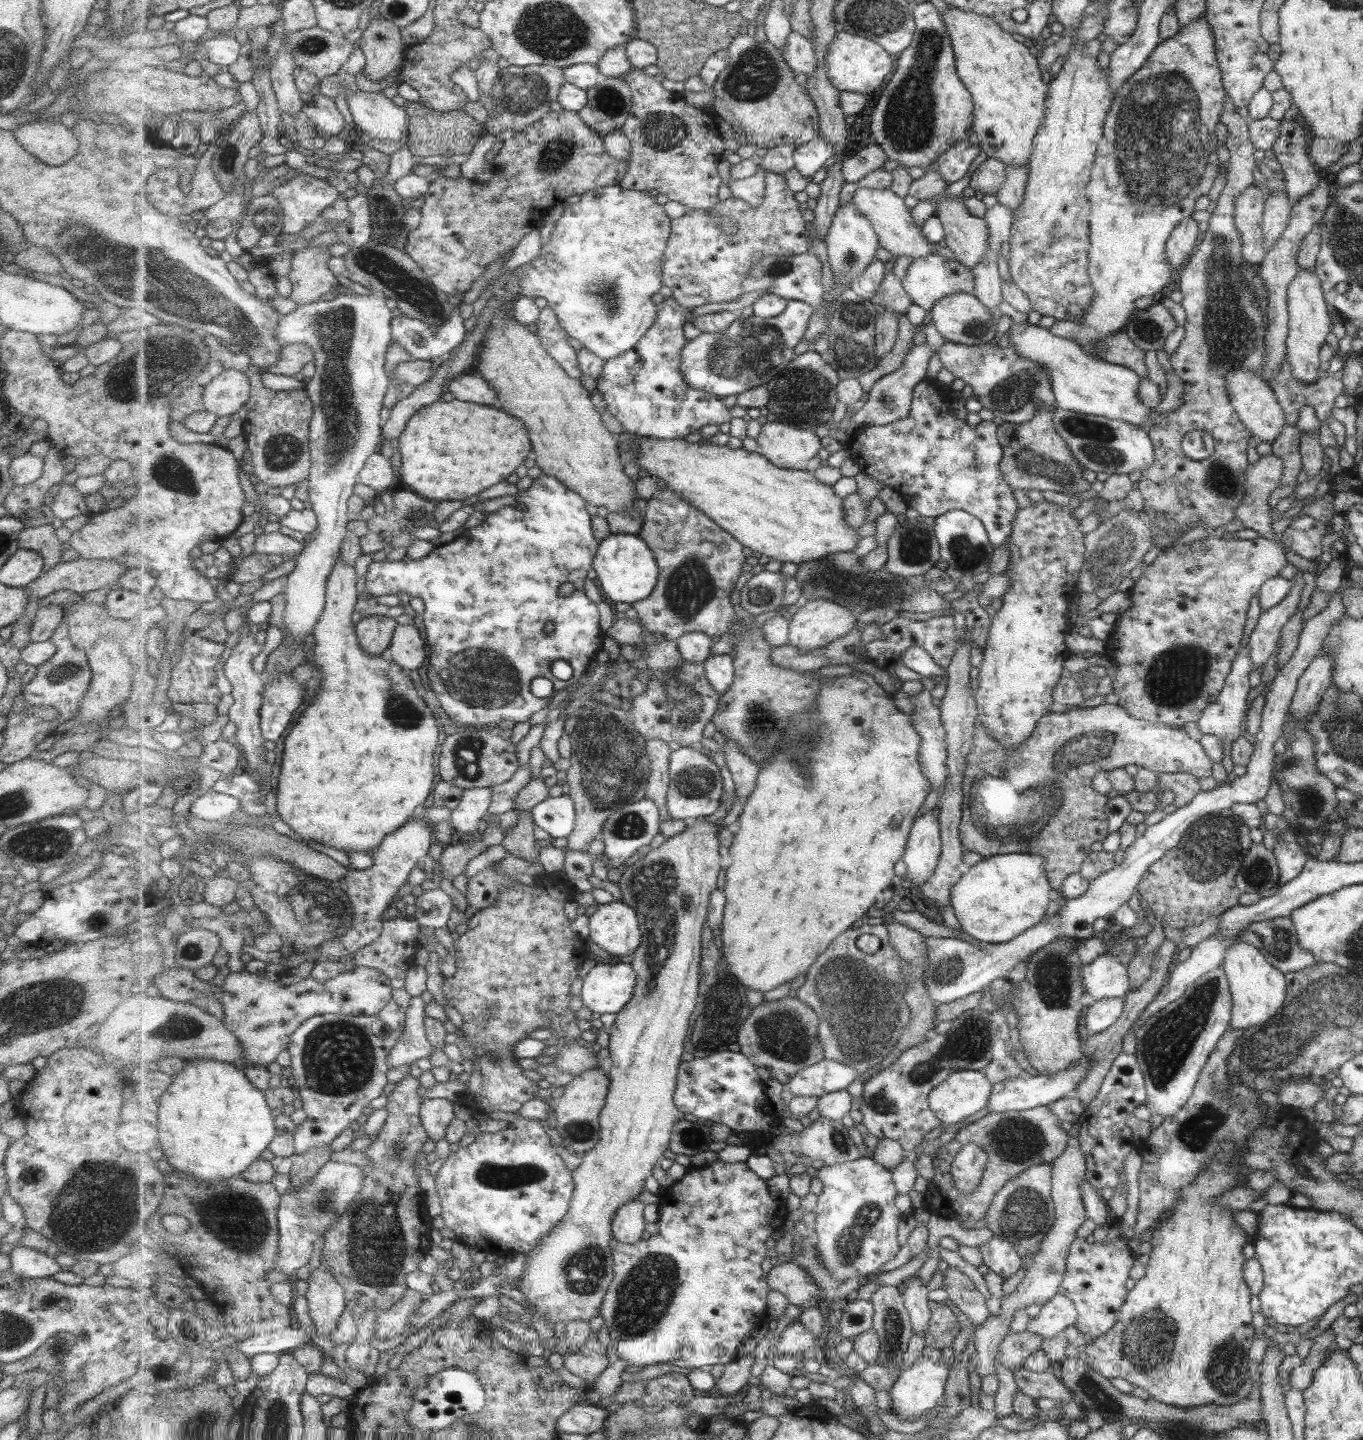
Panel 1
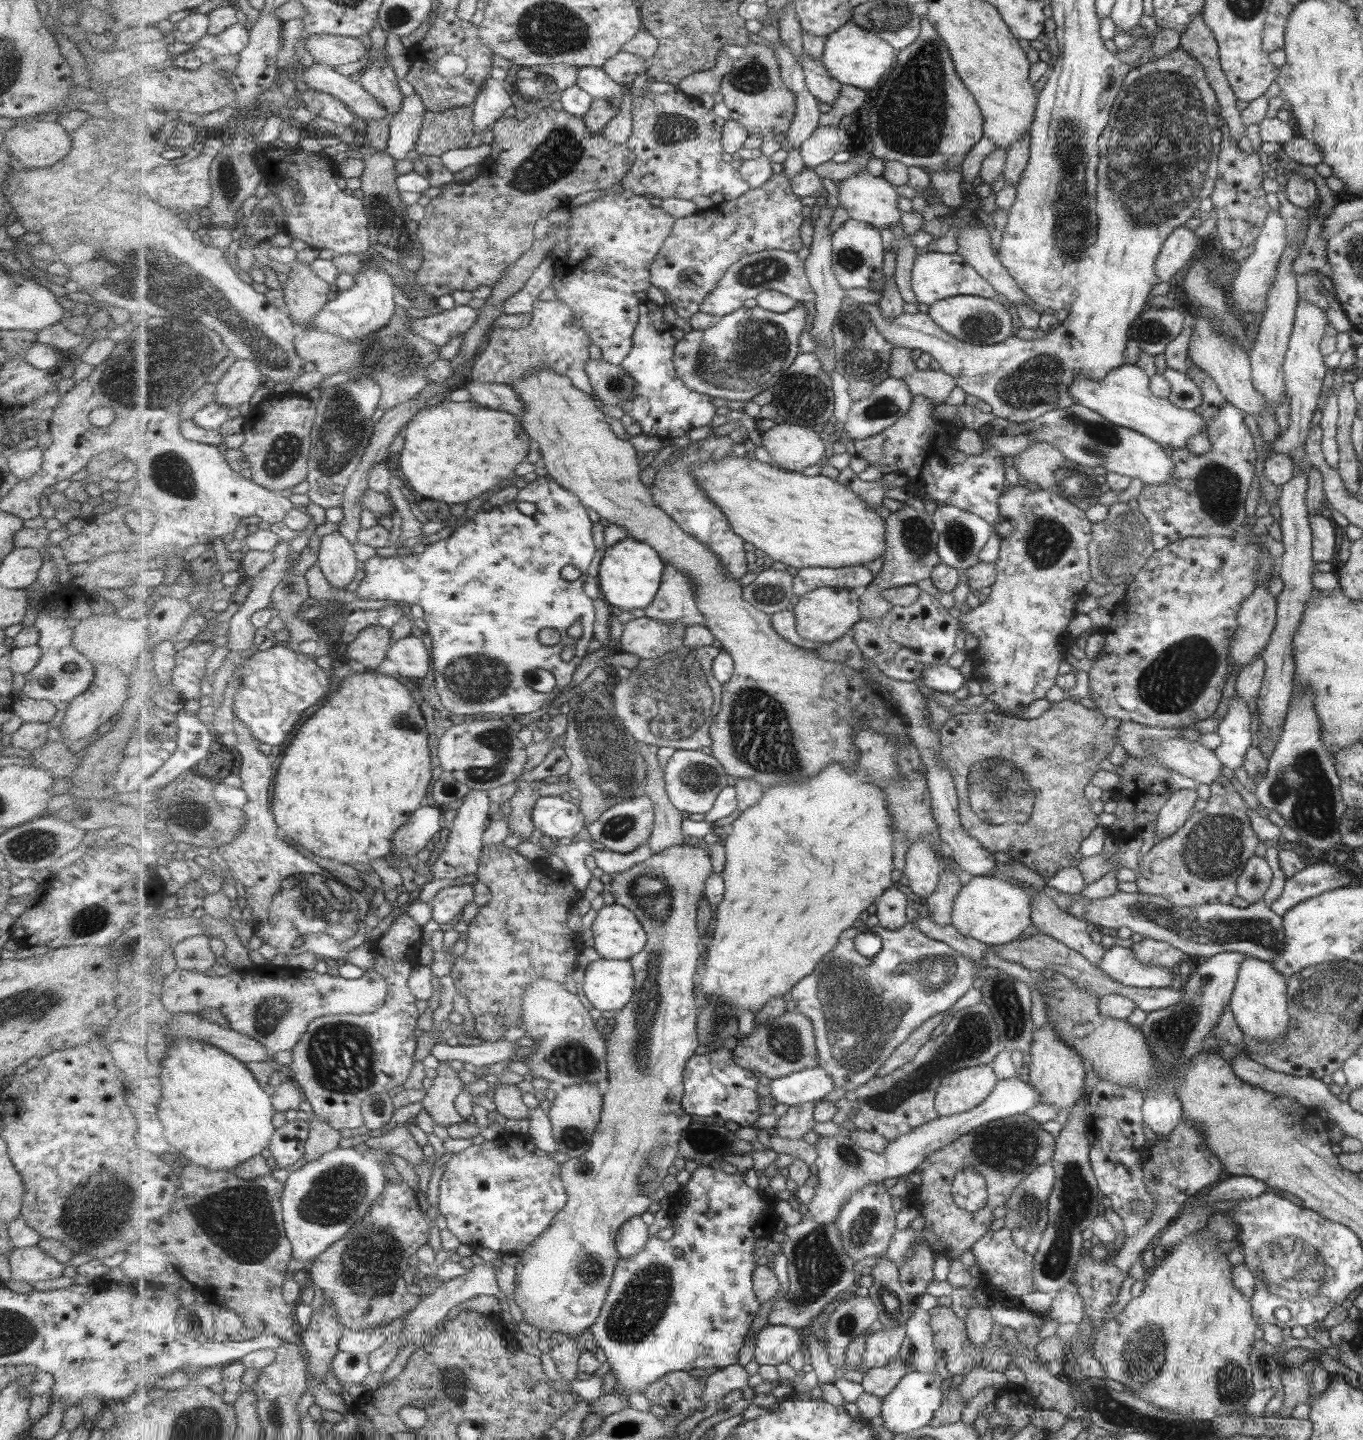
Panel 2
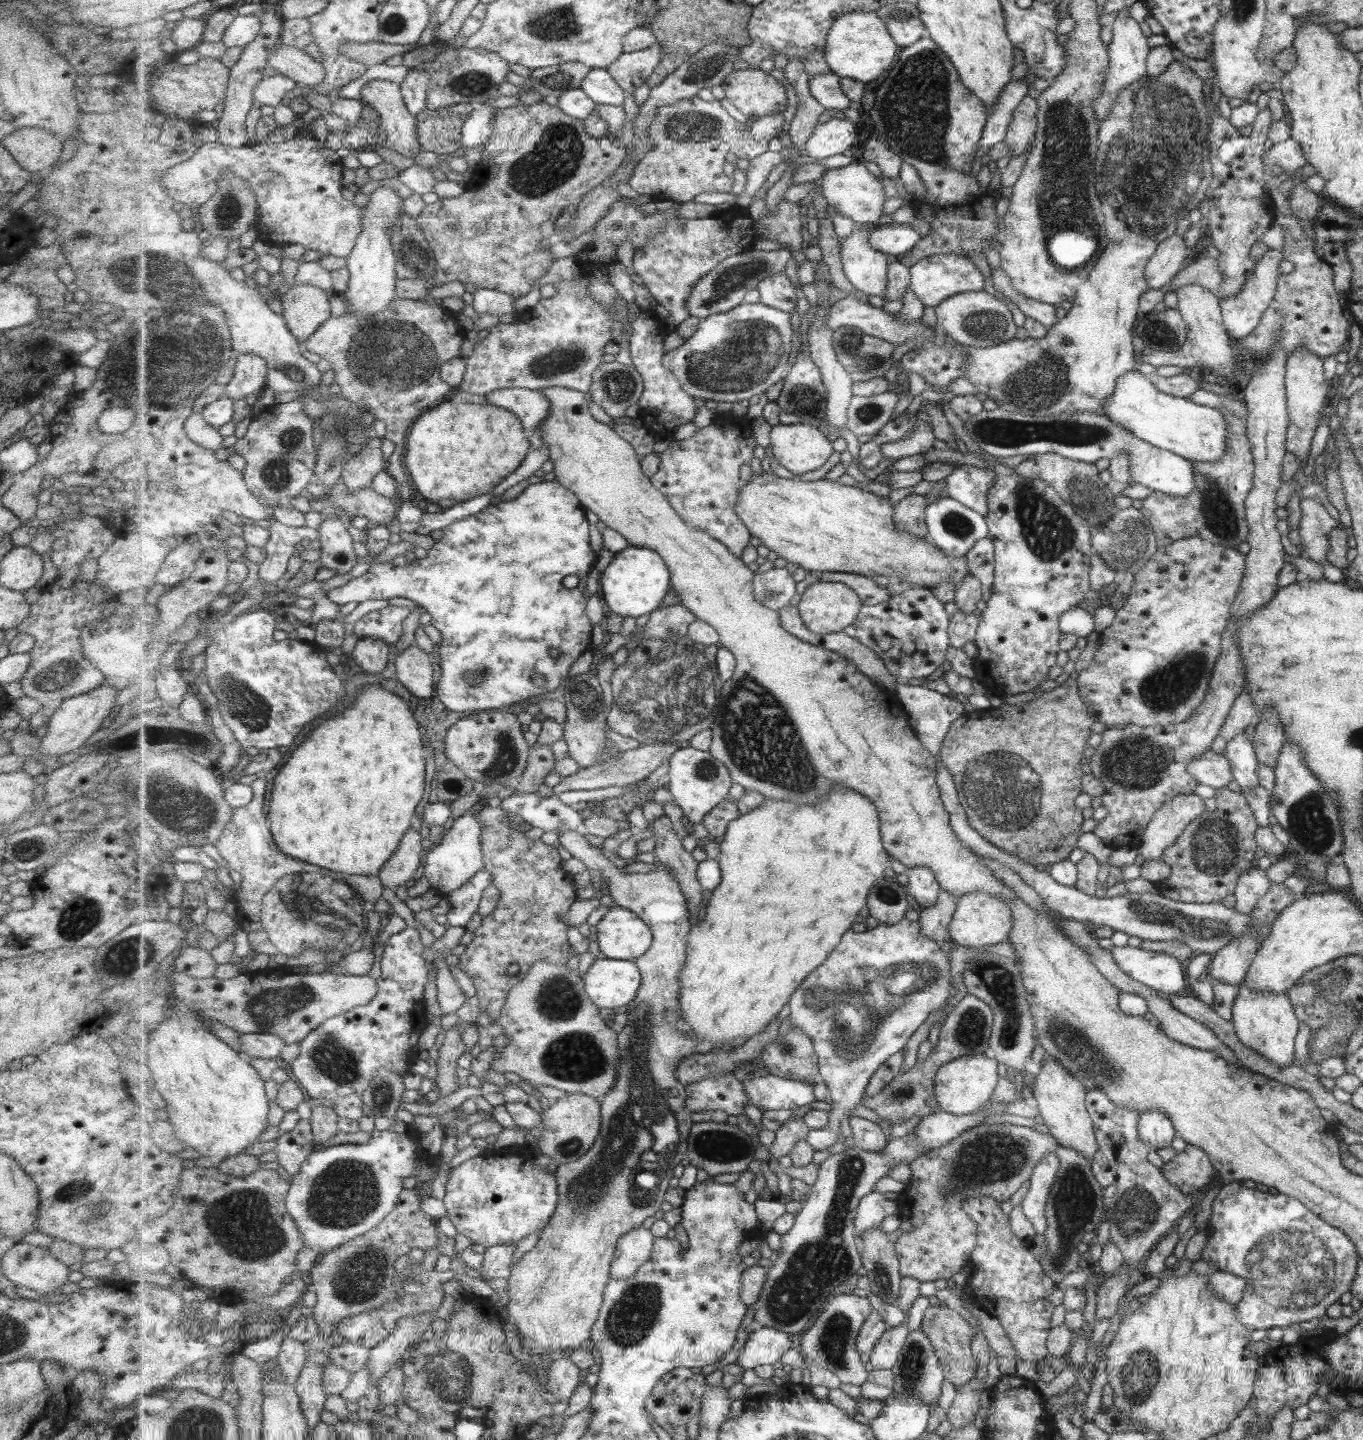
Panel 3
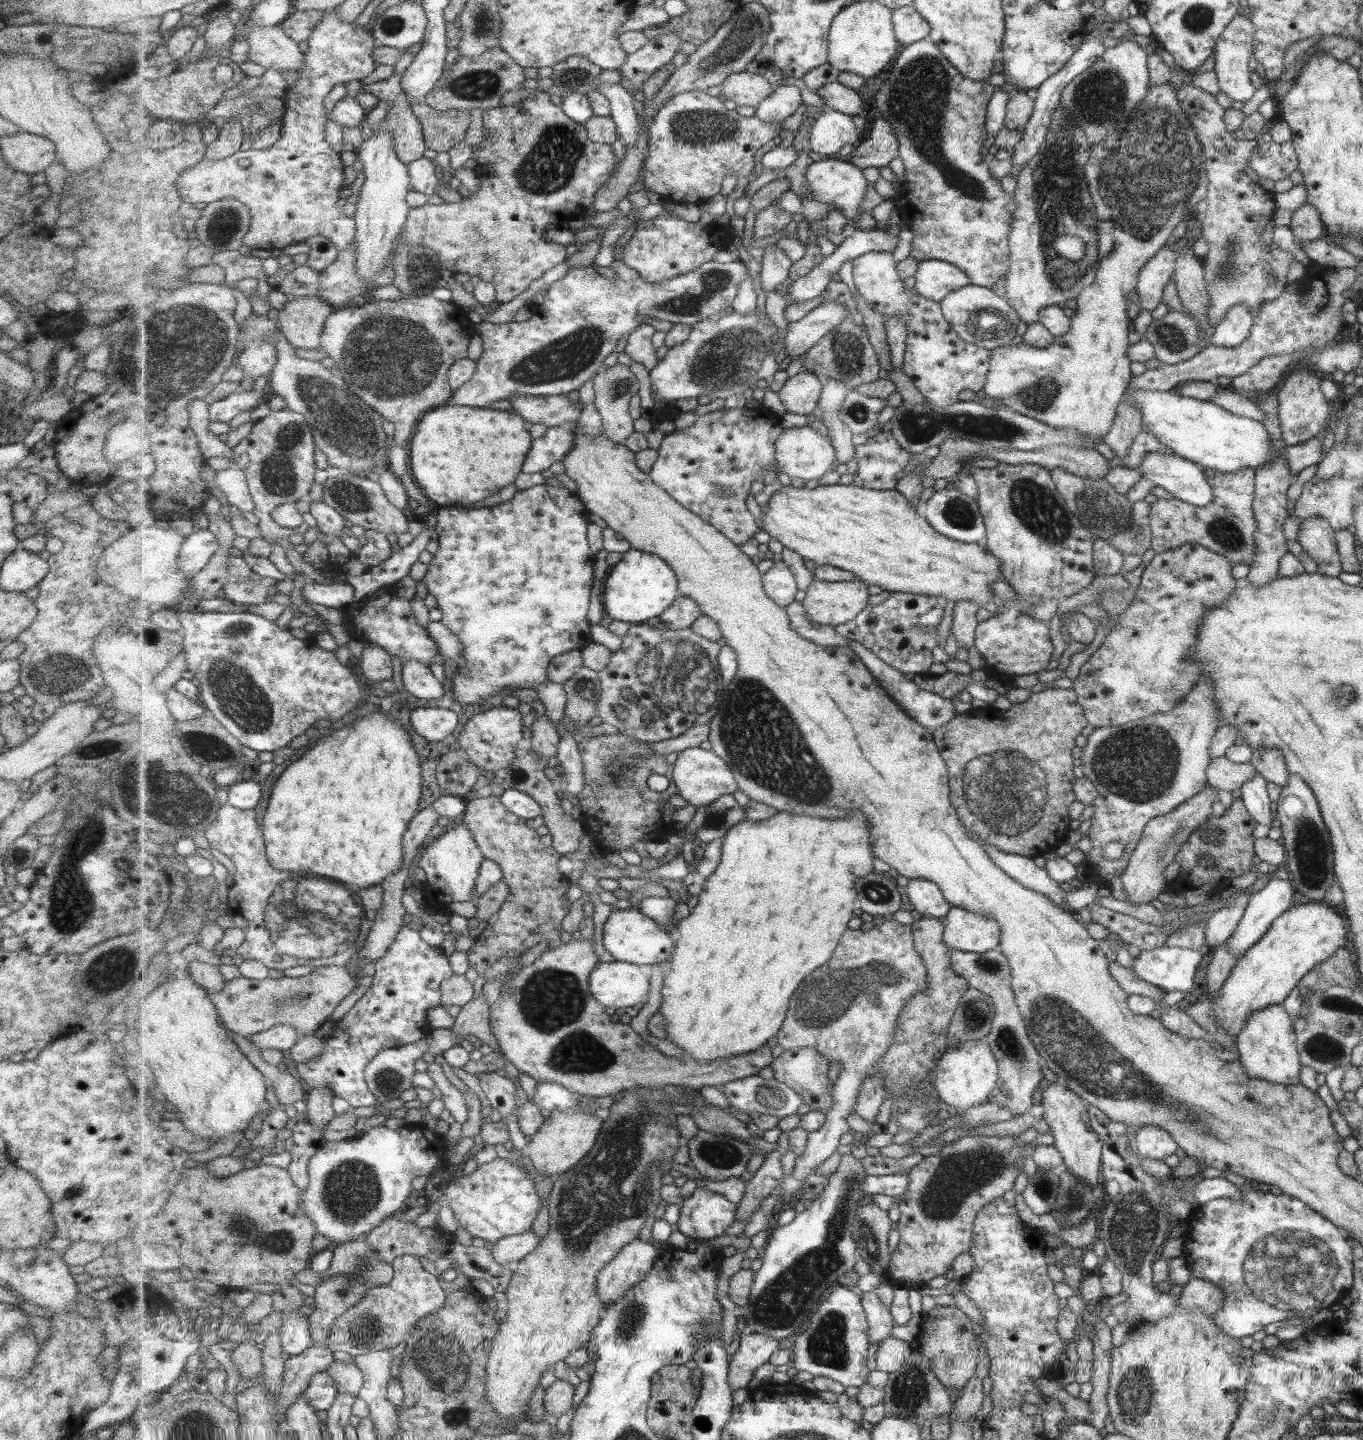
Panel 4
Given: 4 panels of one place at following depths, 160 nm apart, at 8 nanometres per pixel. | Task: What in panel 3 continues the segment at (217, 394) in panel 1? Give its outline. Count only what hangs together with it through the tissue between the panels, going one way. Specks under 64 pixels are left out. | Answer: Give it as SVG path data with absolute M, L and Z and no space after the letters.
M240 353L236 357L236 371L227 385L226 396L233 400L243 400L267 386L268 366L265 359L256 354Z

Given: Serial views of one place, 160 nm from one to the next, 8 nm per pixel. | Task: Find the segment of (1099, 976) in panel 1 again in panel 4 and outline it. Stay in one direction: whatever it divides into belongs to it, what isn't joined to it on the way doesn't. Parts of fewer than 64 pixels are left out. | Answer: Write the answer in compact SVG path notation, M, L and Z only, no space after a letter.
M1161 947L1140 950L1133 958L1131 969L1144 982L1163 989L1166 994L1171 991L1188 994L1193 986L1193 976L1203 955L1199 950L1176 947Z

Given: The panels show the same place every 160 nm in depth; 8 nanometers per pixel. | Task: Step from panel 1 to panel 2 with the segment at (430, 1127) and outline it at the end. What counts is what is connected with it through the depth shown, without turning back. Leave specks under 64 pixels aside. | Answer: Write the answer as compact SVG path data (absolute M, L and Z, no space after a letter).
M441 1061L436 1070L438 1075L427 1090L427 1097L422 1101L422 1106L436 1124L448 1129L465 1120L455 1110L455 1102L466 1085L459 1080L457 1071L448 1065L448 1061Z

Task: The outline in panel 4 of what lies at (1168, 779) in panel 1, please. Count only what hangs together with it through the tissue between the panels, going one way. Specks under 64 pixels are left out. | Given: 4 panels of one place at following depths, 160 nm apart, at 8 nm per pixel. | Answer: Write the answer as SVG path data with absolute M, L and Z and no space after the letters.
M1205 785L1204 789L1175 806L1171 812L1152 818L1143 826L1143 833L1135 849L1132 850L1128 865L1122 873L1122 887L1126 899L1131 904L1149 903L1160 892L1167 890L1169 882L1164 880L1163 872L1175 860L1176 854L1183 846L1192 830L1207 817L1211 817L1211 803L1217 801L1217 788Z

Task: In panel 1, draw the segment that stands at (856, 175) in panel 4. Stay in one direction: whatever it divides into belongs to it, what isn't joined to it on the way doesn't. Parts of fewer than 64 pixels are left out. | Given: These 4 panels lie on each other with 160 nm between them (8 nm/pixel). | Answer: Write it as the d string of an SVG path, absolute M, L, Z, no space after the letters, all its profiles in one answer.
M859 188L855 191L852 200L858 206L858 209L871 220L873 228L878 234L881 246L886 248L894 258L910 256L915 260L919 260L924 256L937 252L935 243L929 242L922 228L918 225L916 218L913 218L913 208L909 208L905 204L905 200L892 188L887 190Z

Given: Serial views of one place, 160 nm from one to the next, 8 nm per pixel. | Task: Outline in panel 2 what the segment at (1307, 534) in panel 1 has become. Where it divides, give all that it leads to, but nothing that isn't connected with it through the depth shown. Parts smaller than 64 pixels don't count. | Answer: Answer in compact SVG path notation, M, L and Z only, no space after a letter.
M1329 514L1308 515L1312 528L1312 560L1329 562L1333 558L1335 532L1329 520Z

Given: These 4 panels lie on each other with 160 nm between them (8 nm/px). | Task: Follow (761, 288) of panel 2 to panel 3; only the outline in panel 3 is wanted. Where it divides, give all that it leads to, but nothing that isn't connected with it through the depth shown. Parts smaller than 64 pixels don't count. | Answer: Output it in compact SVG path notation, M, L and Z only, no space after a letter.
M778 249L774 251L751 250L726 258L717 269L713 269L709 275L702 278L694 289L688 300L688 309L691 317L700 319L717 313L726 313L736 309L743 301L747 292L758 290L758 286L764 280L779 273L792 273L791 251L789 249Z

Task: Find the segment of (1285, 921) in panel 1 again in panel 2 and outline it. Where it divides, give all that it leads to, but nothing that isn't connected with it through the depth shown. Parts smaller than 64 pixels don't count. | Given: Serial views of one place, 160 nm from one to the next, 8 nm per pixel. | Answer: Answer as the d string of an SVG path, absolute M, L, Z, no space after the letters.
M1117 891L1113 895L1109 895L1105 898L1099 899L1087 899L1082 898L1082 896L1078 896L1077 894L1065 894L1071 895L1072 900L1068 905L1067 913L1069 915L1073 915L1075 918L1081 920L1085 920L1089 924L1090 927L1097 925L1097 928L1102 931L1107 931L1110 929L1117 930L1120 926L1126 926L1131 930L1132 933L1140 934L1142 938L1149 938L1149 940L1159 940L1161 942L1165 942L1173 946L1173 948L1181 951L1191 961L1206 959L1215 954L1219 953L1227 953L1227 952L1235 952L1235 953L1243 953L1243 955L1247 955L1247 957L1252 957L1255 959L1260 959L1263 962L1271 961L1271 959L1275 959L1275 957L1281 955L1283 953L1283 936L1284 936L1284 928L1282 923L1282 917L1277 916L1264 902L1263 899L1257 900L1257 902L1251 903L1247 908L1237 908L1231 904L1221 904L1221 903L1213 903L1213 904L1205 904L1205 905L1195 905L1192 907L1179 907L1173 904L1169 904L1164 898L1153 896L1152 894L1141 894L1139 891L1135 893L1127 893L1123 891Z

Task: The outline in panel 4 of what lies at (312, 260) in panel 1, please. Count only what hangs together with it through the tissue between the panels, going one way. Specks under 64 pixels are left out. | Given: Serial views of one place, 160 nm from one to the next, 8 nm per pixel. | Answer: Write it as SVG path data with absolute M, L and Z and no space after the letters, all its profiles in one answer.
M319 296L289 299L279 310L278 322L283 333L296 348L320 350L322 334L335 307Z

